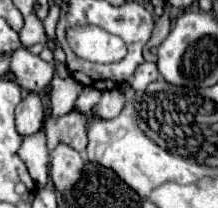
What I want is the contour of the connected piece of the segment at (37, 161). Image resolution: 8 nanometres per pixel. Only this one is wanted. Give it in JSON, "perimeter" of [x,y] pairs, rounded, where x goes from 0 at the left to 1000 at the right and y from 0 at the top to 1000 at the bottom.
{"perimeter":[[[174,635],[156,654],[110,663],[83,750],[119,779],[119,808],[138,827],[138,846],[156,856],[156,875],[174,885],[174,904],[211,904],[220,894],[220,721],[211,721],[211,654],[202,635]]]}

